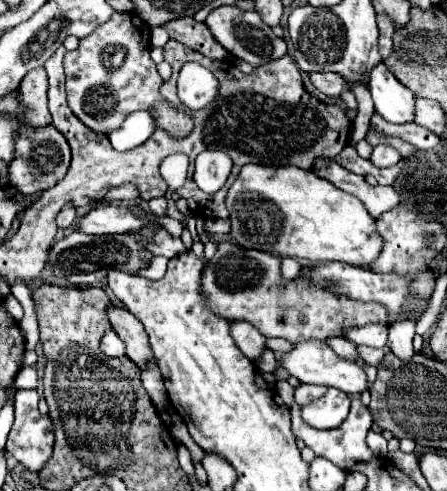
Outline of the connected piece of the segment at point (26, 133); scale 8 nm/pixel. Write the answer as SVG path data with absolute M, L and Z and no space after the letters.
M48 124L44 128L28 128L23 126L20 132L15 135L14 160L10 164L10 184L20 192L20 194L40 194L54 184L58 184L70 166L70 148L68 140L56 132L54 124Z

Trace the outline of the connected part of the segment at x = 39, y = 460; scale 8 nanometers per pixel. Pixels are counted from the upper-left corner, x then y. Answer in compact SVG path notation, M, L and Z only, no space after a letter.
M20 390L14 396L16 420L8 434L6 450L28 470L38 472L52 456L54 432L50 418L38 412L38 392Z

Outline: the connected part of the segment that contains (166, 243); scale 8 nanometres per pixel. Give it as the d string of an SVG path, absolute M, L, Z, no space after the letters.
M158 230L156 236L154 236L146 246L152 250L154 256L166 256L166 258L174 258L174 256L186 252L182 240L170 236L170 234L164 232L164 230Z

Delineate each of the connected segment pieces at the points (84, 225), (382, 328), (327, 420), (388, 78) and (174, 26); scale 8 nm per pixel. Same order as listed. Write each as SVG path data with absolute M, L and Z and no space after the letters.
M102 204L102 206L92 208L88 214L80 218L78 232L82 234L124 234L124 232L136 232L144 224L146 220L132 216L126 206Z
M366 324L362 328L352 328L344 334L344 338L352 340L354 344L366 344L372 348L384 348L388 336L386 324Z
M330 388L322 398L302 406L302 420L318 430L338 428L350 410L350 396L338 388Z
M376 64L368 76L368 90L374 100L376 112L394 124L406 124L414 120L414 92L400 84L386 64Z
M194 18L170 20L164 28L172 40L182 42L184 46L188 46L196 52L202 52L204 56L208 56L212 60L228 58L228 50L214 40L214 36L208 32L208 26L202 22L196 22Z

